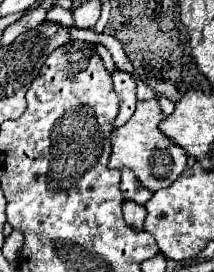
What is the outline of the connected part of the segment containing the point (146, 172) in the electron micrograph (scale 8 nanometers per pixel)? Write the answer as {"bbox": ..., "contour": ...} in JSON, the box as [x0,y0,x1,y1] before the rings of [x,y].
{"bbox":[109,99,187,193],"contour":[[[157,99],[139,101],[133,117],[123,127],[113,131],[113,153],[109,159],[109,169],[131,169],[141,187],[149,189],[151,193],[161,187],[169,187],[173,181],[177,181],[177,177],[187,165],[185,153],[177,145],[171,145],[165,135],[161,135],[157,127],[161,119],[163,113],[157,105]]]}

